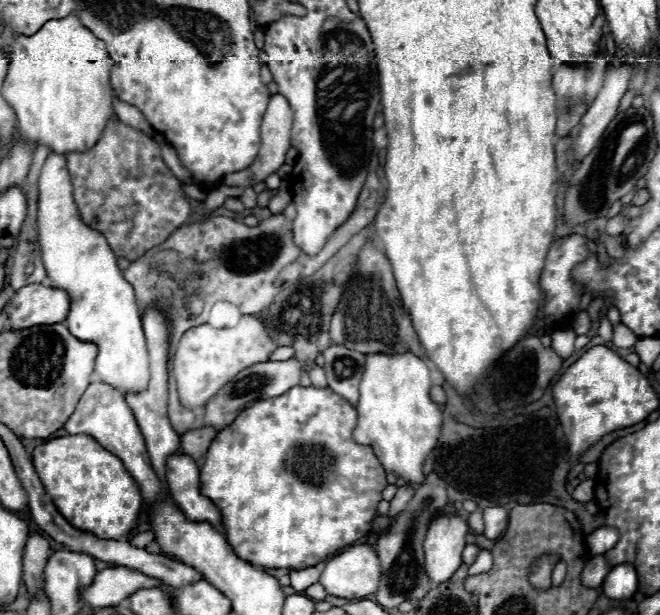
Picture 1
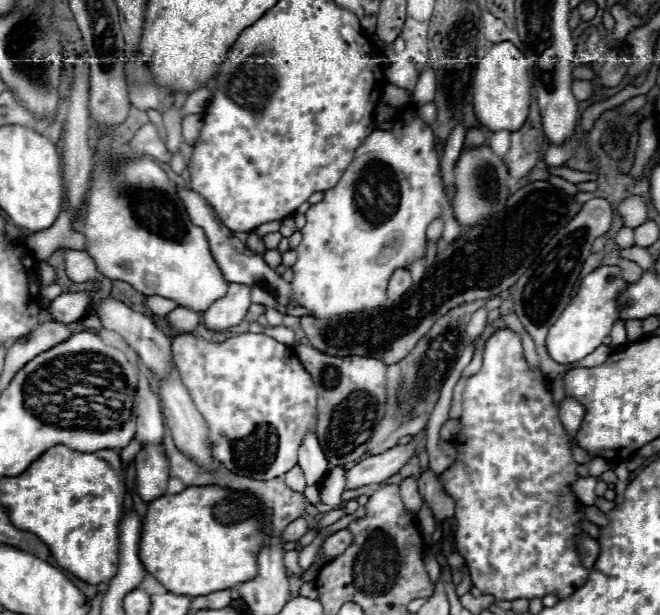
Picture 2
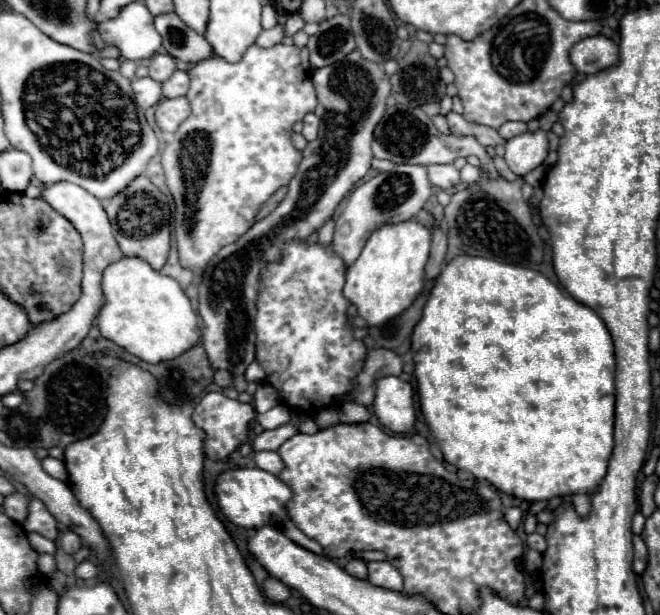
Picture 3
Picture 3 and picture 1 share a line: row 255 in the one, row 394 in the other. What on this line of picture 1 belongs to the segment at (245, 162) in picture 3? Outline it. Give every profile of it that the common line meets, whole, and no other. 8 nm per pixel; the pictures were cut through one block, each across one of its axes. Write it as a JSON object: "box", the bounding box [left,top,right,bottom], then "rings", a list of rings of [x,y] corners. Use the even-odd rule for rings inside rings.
{"box":[172,316,278,410],"rings":[[[242,316],[238,326],[232,328],[212,328],[210,324],[190,328],[180,338],[172,358],[172,376],[178,384],[180,404],[188,410],[204,408],[232,376],[252,364],[266,362],[276,348],[278,344],[268,338],[264,324],[256,316]]]}

